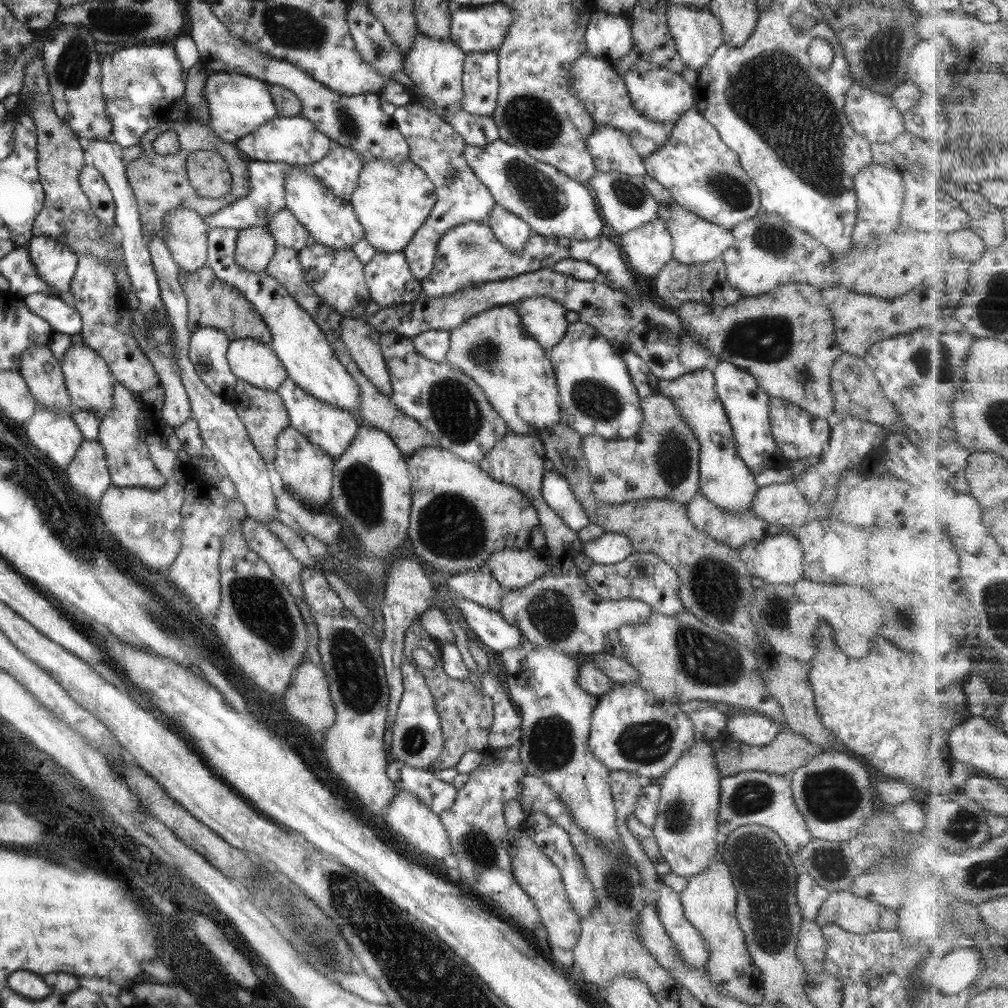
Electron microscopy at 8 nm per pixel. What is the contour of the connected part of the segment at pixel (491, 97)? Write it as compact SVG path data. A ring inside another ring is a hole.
M496 51L466 53L462 81L465 95L461 110L494 115L499 91L498 67Z

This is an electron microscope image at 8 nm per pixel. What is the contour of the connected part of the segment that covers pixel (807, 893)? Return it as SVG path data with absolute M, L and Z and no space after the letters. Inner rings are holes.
M808 873L797 875L797 903L801 908L803 920L815 921L818 909L824 904L829 893Z

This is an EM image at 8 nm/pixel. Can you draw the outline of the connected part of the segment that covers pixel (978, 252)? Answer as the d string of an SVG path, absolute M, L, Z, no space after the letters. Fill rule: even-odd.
M971 227L948 234L954 257L966 263L978 262L988 250L986 241Z

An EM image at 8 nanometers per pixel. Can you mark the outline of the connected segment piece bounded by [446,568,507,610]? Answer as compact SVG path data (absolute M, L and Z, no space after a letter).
M486 568L452 575L447 580L446 591L454 591L482 606L498 609L506 590L499 585Z

